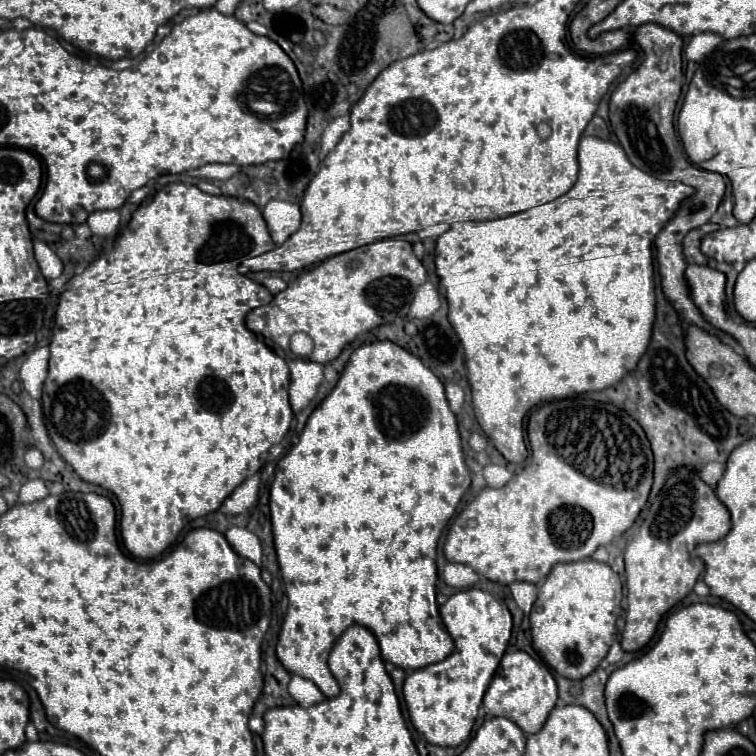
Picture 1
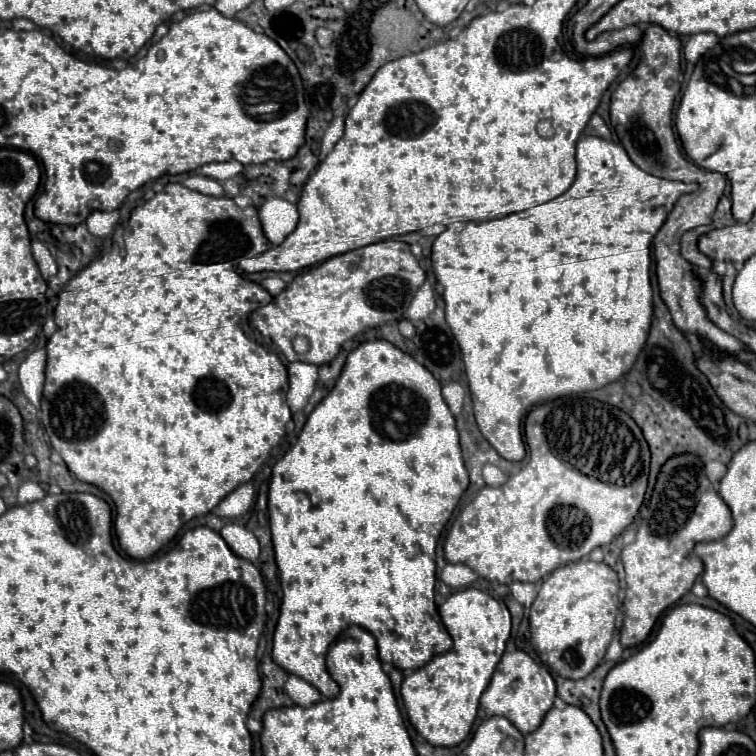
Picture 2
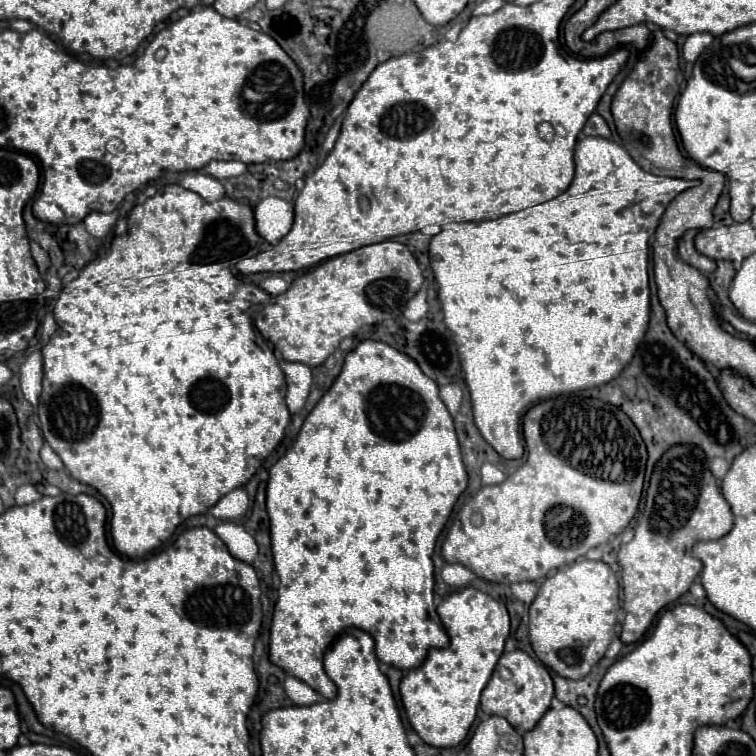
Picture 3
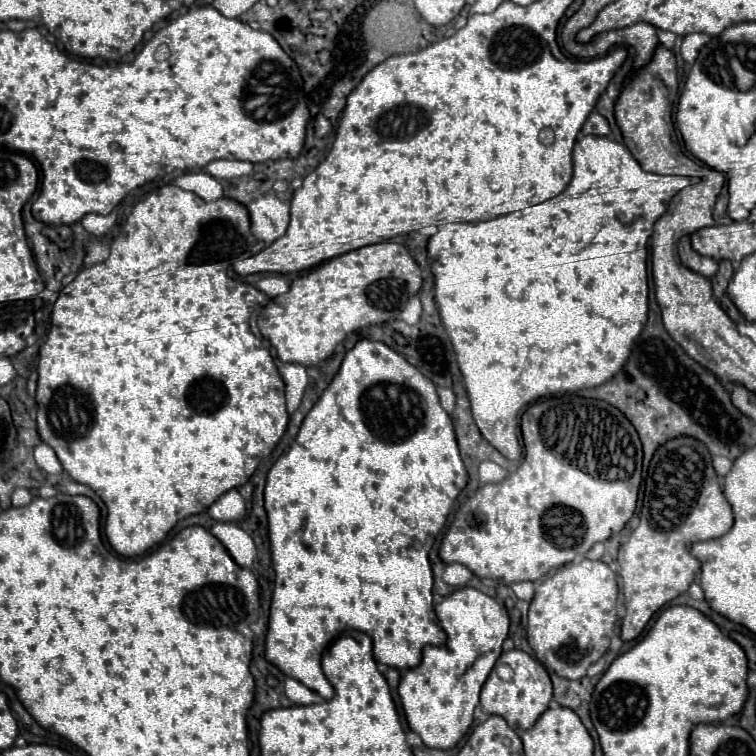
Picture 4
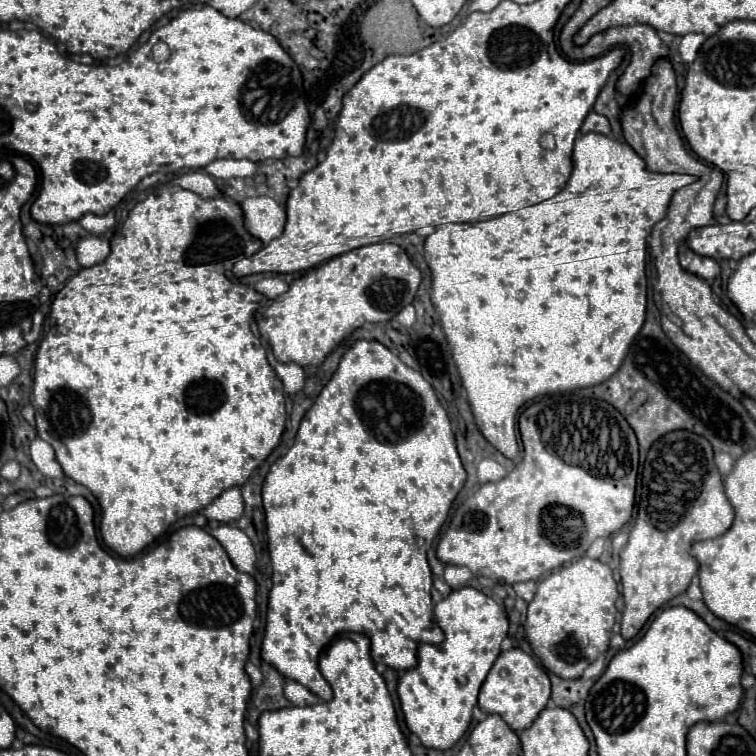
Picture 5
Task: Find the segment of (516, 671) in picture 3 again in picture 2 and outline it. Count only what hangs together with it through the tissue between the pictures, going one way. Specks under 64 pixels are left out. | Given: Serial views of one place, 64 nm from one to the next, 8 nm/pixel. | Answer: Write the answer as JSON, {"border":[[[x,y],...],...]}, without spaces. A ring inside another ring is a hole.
{"border":[[[516,650],[506,652],[498,662],[490,686],[484,690],[480,698],[480,704],[490,716],[504,716],[514,726],[518,726],[522,734],[530,734],[542,724],[542,718],[554,704],[554,698],[556,698],[556,684],[546,666],[532,660],[526,652]]]}

